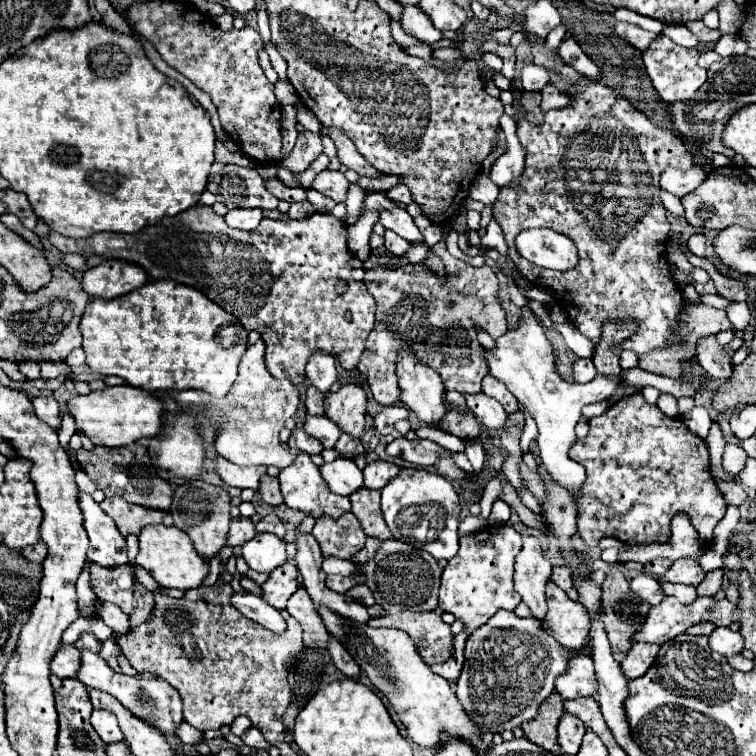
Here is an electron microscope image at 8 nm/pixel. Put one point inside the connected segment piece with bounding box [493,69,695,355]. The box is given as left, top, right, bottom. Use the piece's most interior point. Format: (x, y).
(592, 169)

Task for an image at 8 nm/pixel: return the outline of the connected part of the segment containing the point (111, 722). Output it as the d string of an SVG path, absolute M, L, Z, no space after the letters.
M95 709L93 715L91 715L91 725L95 727L95 731L99 733L99 737L101 737L105 743L123 741L123 733L119 731L117 719L115 719L115 715L111 715L111 711Z

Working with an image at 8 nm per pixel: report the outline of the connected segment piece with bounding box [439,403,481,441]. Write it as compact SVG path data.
M447 403L447 407L449 407L449 413L445 415L443 423L439 423L439 427L443 431L449 431L449 433L453 433L453 435L457 435L461 439L467 439L467 441L479 435L479 427L481 425L479 425L479 421L471 413L459 415L449 403Z

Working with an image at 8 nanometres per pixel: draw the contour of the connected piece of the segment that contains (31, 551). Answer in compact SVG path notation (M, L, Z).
M39 541L37 545L31 545L31 547L25 547L21 551L21 555L27 559L27 561L33 561L33 563L43 563L43 559L47 557L47 547L43 541Z

